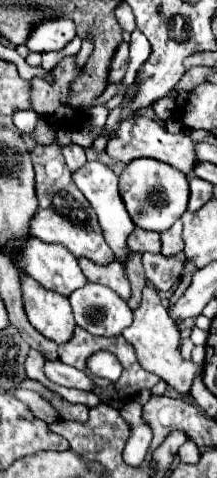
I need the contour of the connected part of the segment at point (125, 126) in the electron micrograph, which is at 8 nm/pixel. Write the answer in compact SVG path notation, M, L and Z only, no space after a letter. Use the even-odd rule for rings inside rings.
M131 115L131 119L123 119L119 123L119 129L111 135L105 153L113 159L113 161L121 161L121 163L129 163L133 159L139 157L151 157L151 159L159 159L163 163L173 165L175 169L183 171L187 177L193 177L193 165L197 161L195 157L195 149L193 149L193 141L189 139L187 133L179 133L173 135L169 133L157 119L149 119L145 115Z

